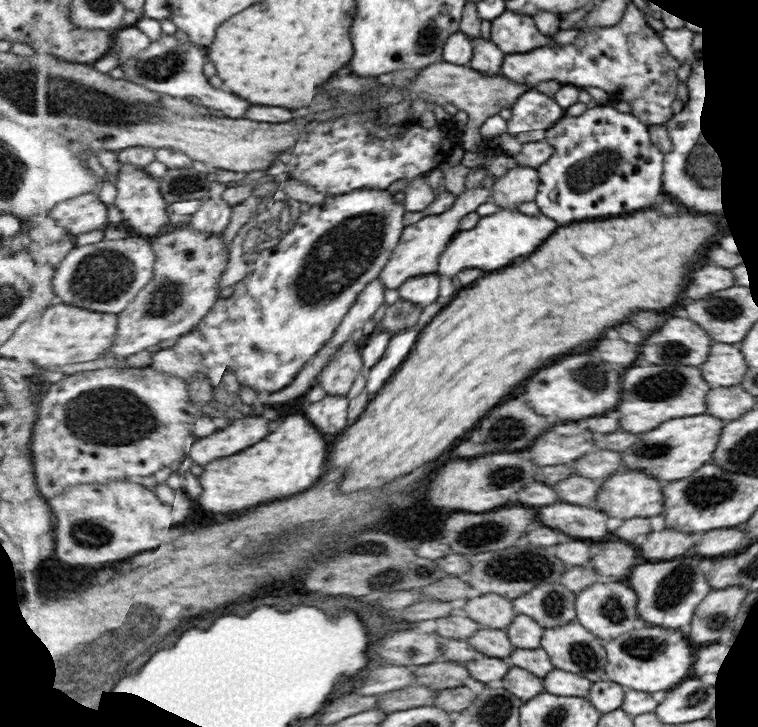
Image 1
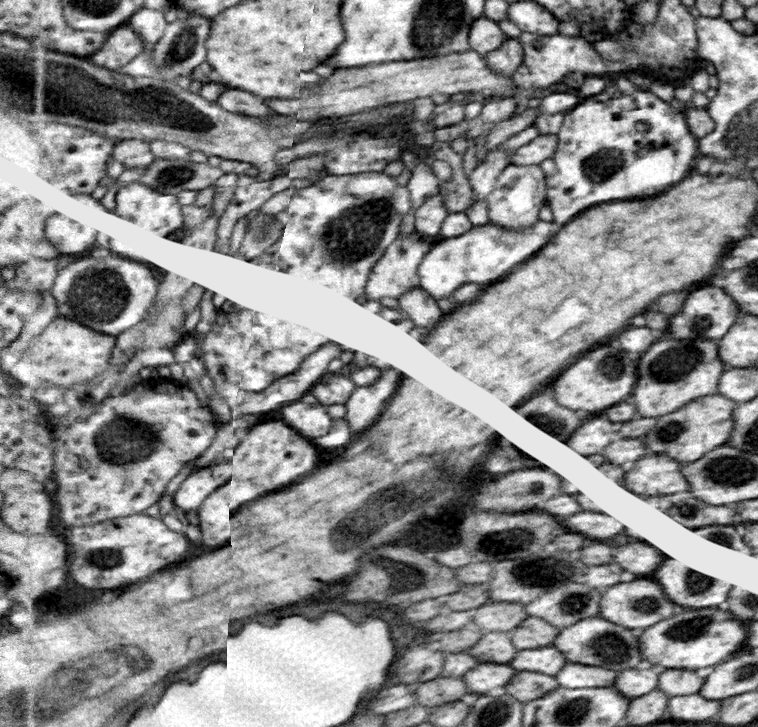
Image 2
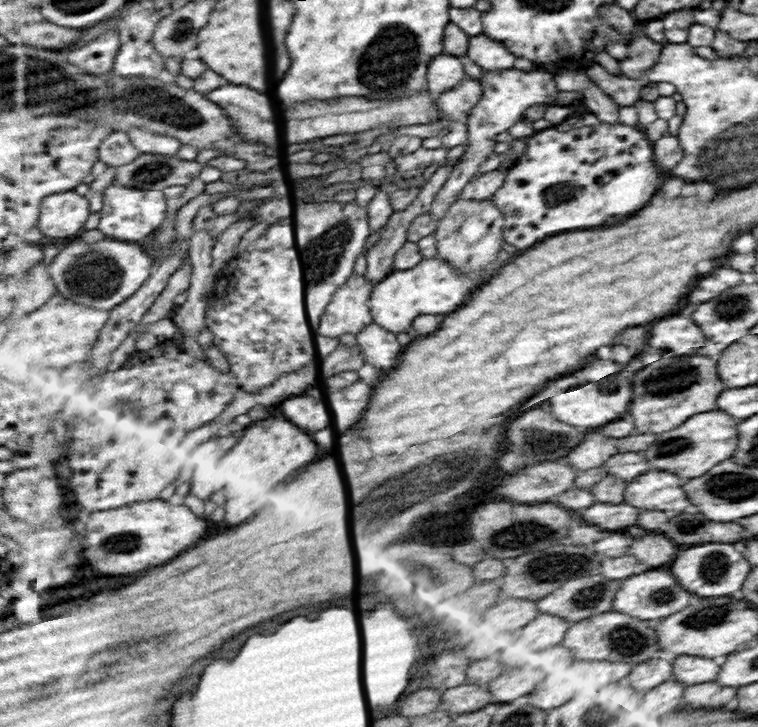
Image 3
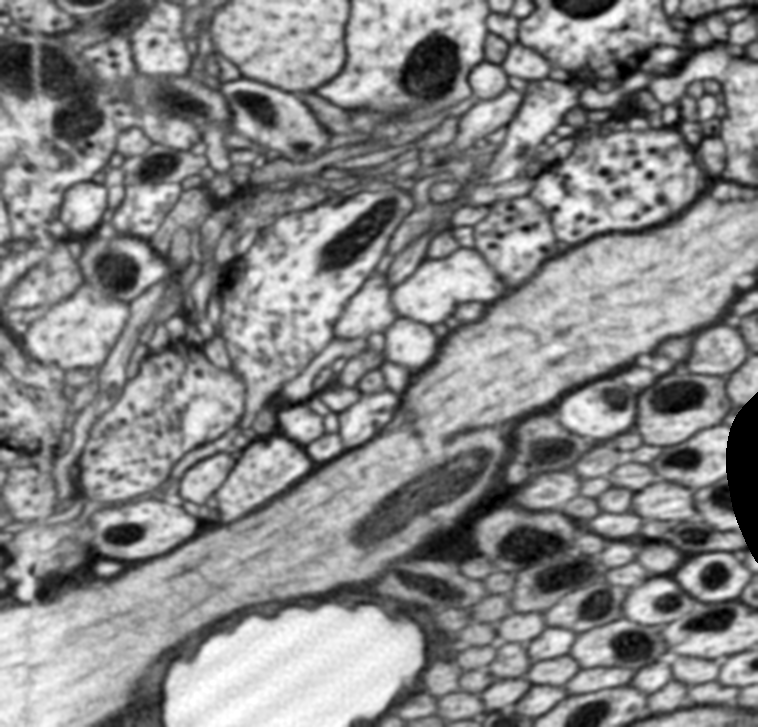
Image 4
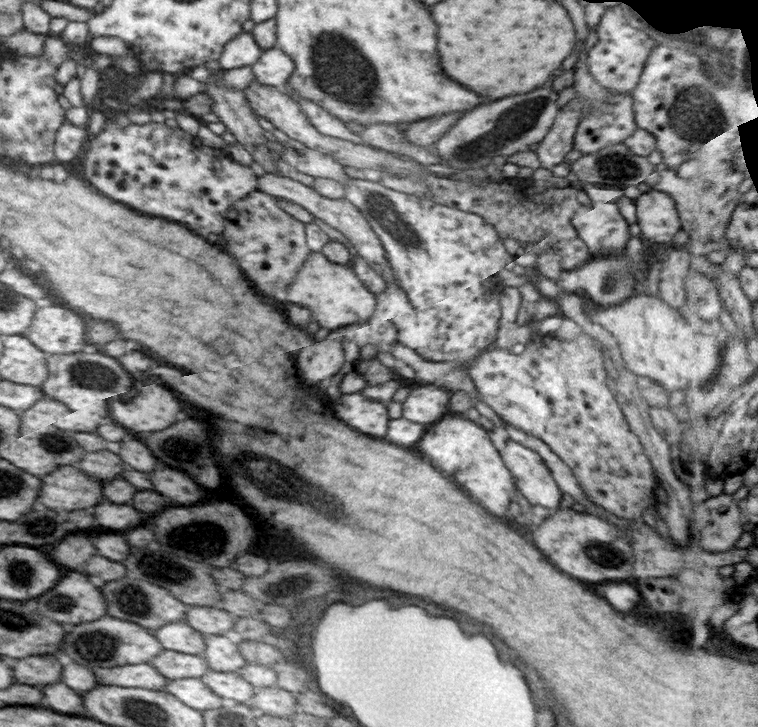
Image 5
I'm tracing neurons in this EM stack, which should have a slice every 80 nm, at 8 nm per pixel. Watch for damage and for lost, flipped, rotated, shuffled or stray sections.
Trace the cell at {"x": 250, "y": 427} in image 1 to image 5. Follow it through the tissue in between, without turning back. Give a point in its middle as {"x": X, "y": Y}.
{"x": 532, "y": 478}

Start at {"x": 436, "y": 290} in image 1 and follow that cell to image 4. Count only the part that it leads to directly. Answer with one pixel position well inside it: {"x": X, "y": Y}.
{"x": 411, "y": 343}

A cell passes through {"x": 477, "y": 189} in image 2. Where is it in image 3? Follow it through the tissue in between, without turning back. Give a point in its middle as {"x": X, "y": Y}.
{"x": 508, "y": 93}

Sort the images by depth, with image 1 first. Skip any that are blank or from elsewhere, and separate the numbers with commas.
1, 2, 3, 4, 5

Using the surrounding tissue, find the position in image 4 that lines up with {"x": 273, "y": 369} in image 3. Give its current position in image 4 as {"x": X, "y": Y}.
{"x": 269, "y": 380}

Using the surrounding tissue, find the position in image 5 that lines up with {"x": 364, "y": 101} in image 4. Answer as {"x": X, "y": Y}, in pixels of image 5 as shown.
{"x": 413, "y": 100}

